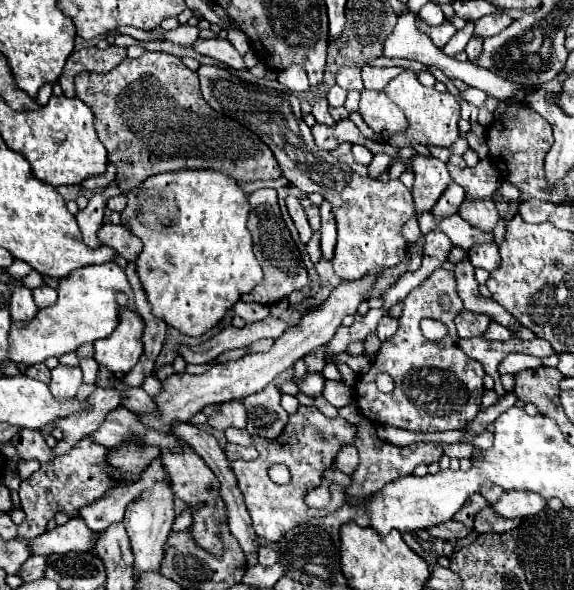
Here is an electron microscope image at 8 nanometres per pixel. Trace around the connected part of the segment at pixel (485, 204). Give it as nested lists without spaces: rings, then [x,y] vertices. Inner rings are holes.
[[[466,196],[464,202],[458,208],[458,214],[470,222],[476,228],[482,228],[484,232],[492,232],[494,224],[498,222],[498,212],[496,206],[490,198],[470,198]],[[472,200],[472,202],[470,202]]]

